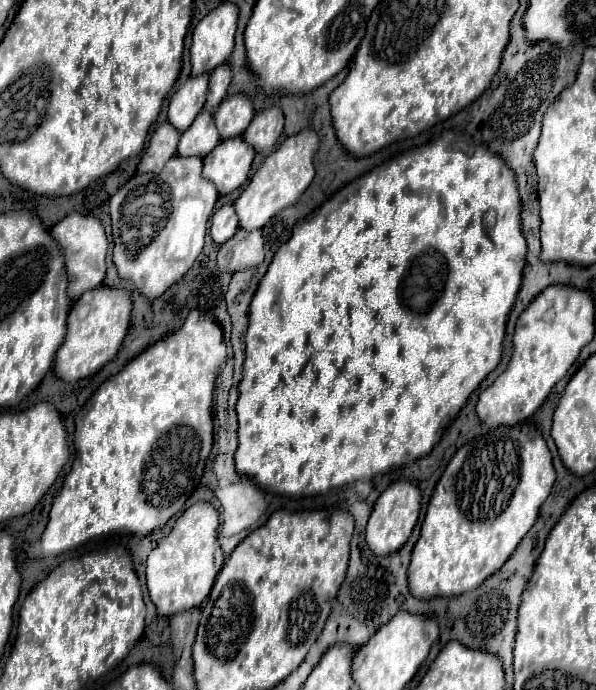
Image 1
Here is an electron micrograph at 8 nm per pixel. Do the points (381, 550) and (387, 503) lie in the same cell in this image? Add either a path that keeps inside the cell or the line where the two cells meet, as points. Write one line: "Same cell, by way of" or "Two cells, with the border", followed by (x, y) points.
Same cell, by way of (374, 533)

